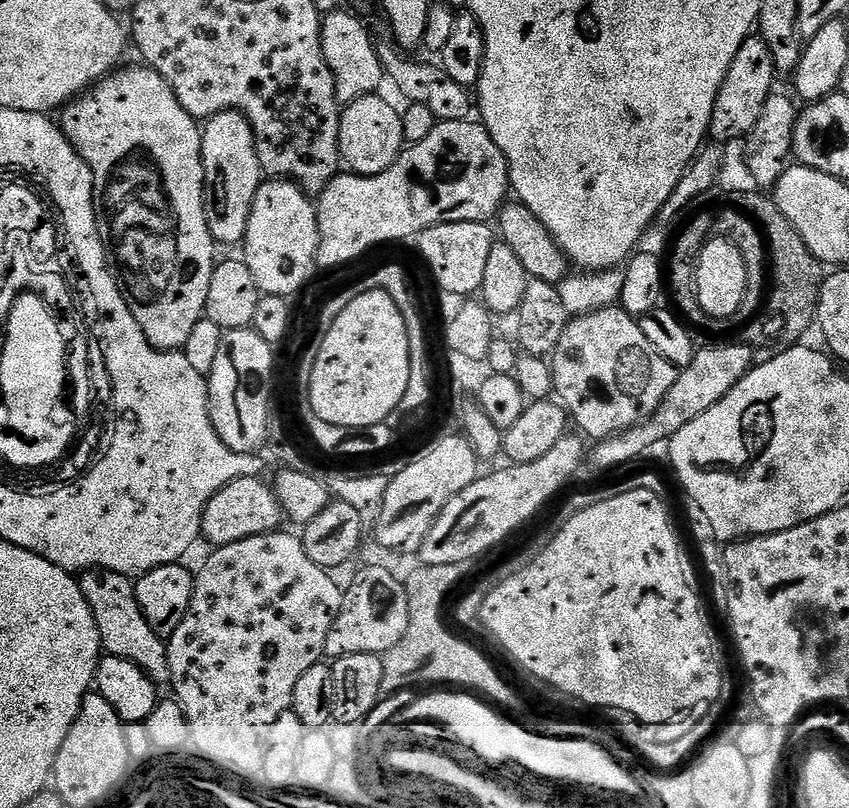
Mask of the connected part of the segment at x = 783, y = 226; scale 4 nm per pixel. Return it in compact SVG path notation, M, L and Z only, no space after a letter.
M736 190L729 194L731 207L751 214L761 225L770 253L770 291L762 308L762 315L751 321L744 329L741 341L751 347L770 347L783 350L799 345L808 331L813 331L816 324L816 307L820 301L820 288L826 275L825 265L810 254L806 242L802 242L802 234L790 226L790 218L778 210L775 199L763 191Z

